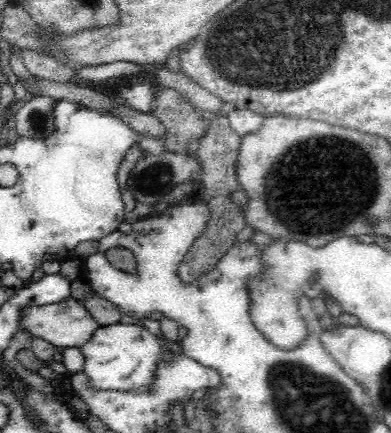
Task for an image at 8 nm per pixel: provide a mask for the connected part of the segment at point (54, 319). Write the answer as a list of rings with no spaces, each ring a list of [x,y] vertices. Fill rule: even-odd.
[[[72,295],[61,299],[60,302],[47,306],[27,306],[23,311],[20,330],[30,332],[31,338],[42,338],[51,343],[59,350],[76,347],[80,349],[99,329],[99,324],[83,306],[82,302],[77,302]]]

